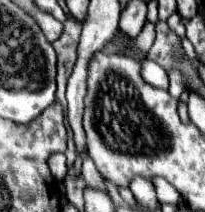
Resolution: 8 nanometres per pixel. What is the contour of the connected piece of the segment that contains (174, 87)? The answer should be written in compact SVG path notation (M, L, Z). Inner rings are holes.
M174 71L174 73L170 73L170 83L169 83L169 92L172 97L180 97L180 93L186 89L186 85L182 83L182 79L180 79L180 73L178 71Z

